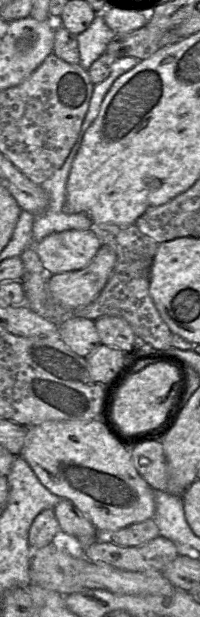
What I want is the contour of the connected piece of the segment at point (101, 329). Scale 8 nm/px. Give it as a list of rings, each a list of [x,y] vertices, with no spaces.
[[[102,316],[94,321],[101,344],[130,351],[137,344],[137,336],[130,324],[118,316]]]

